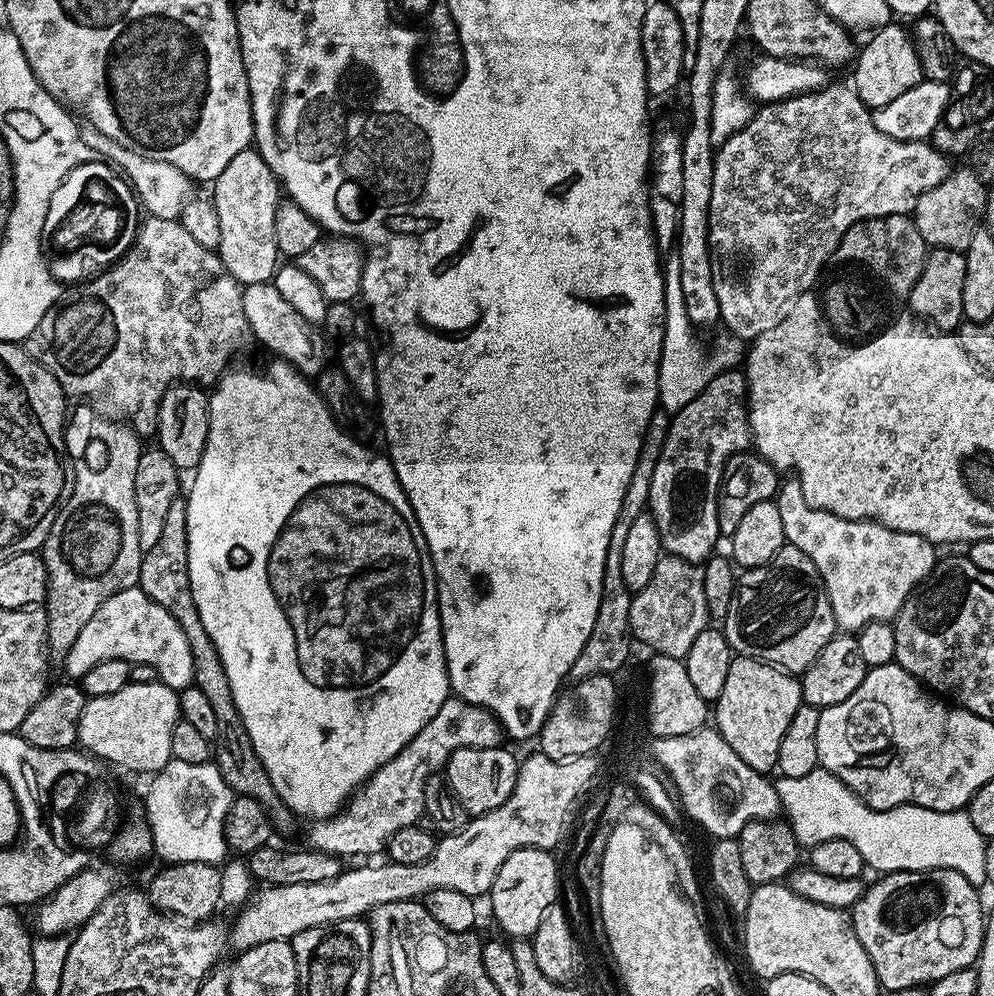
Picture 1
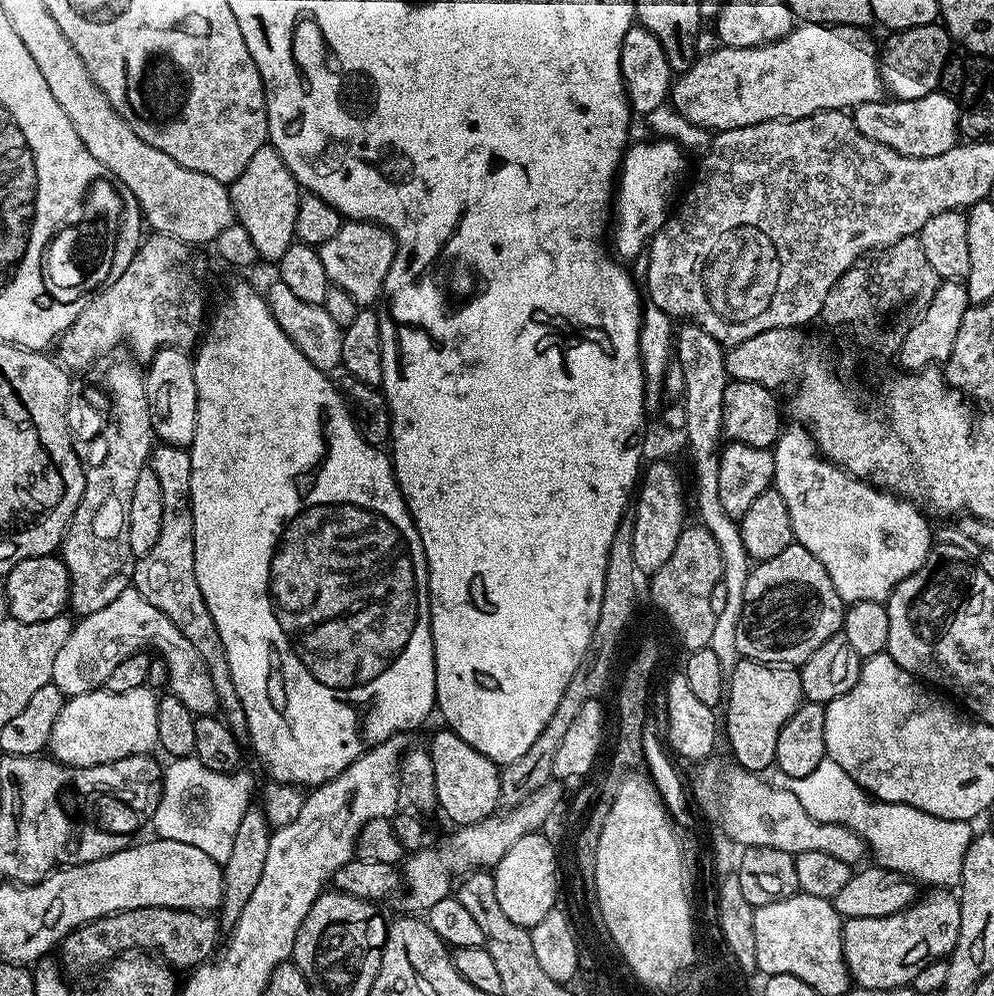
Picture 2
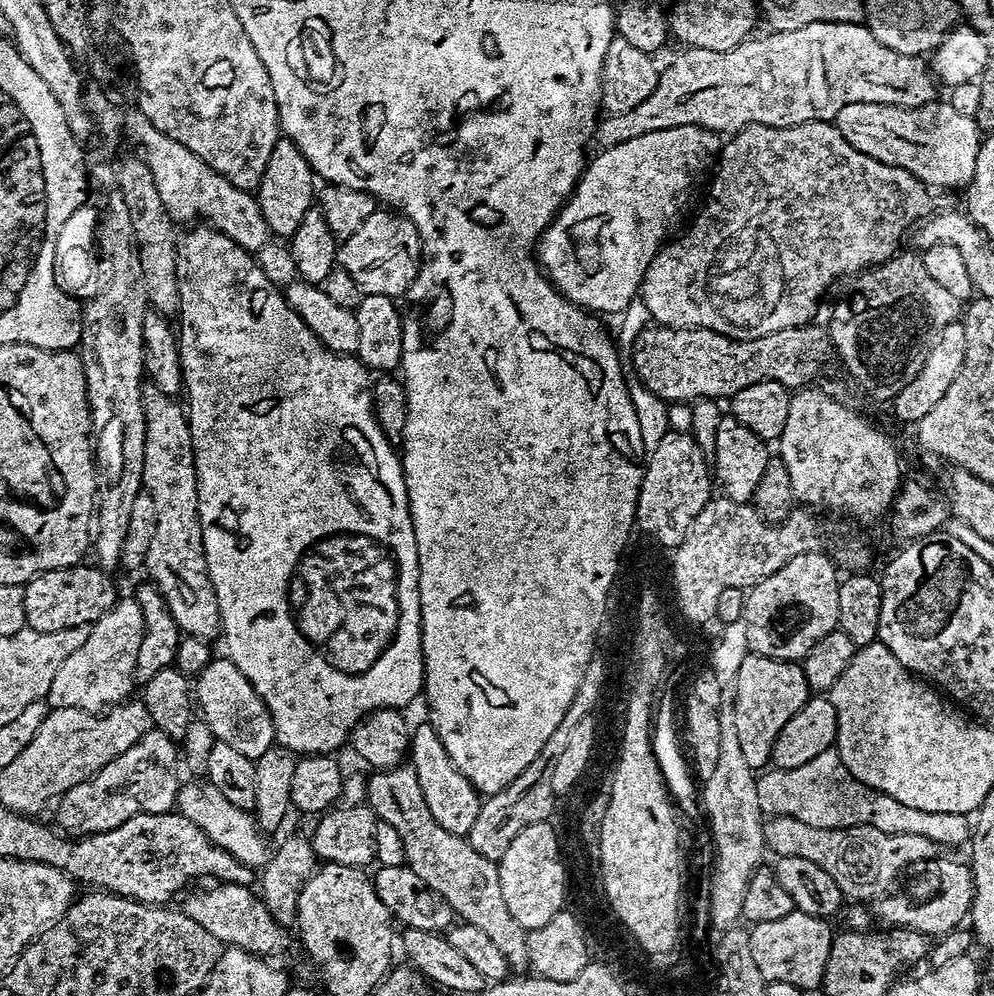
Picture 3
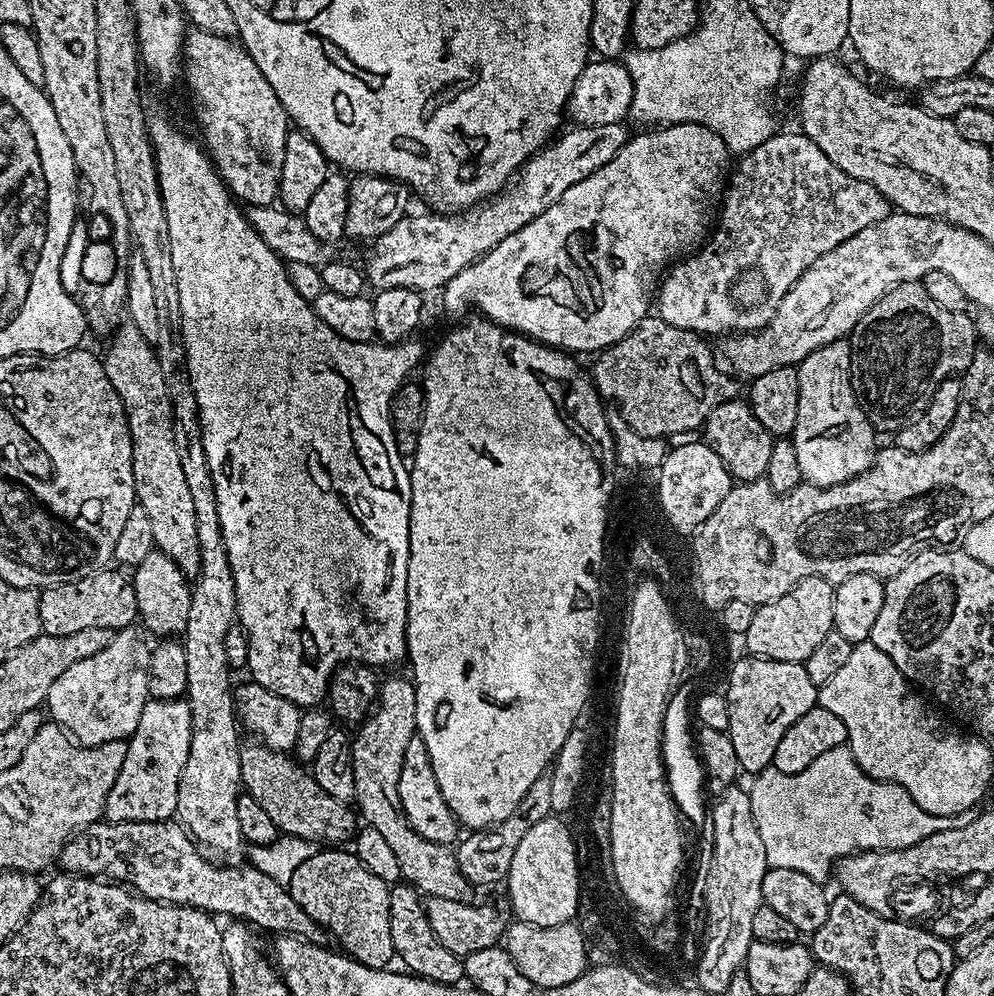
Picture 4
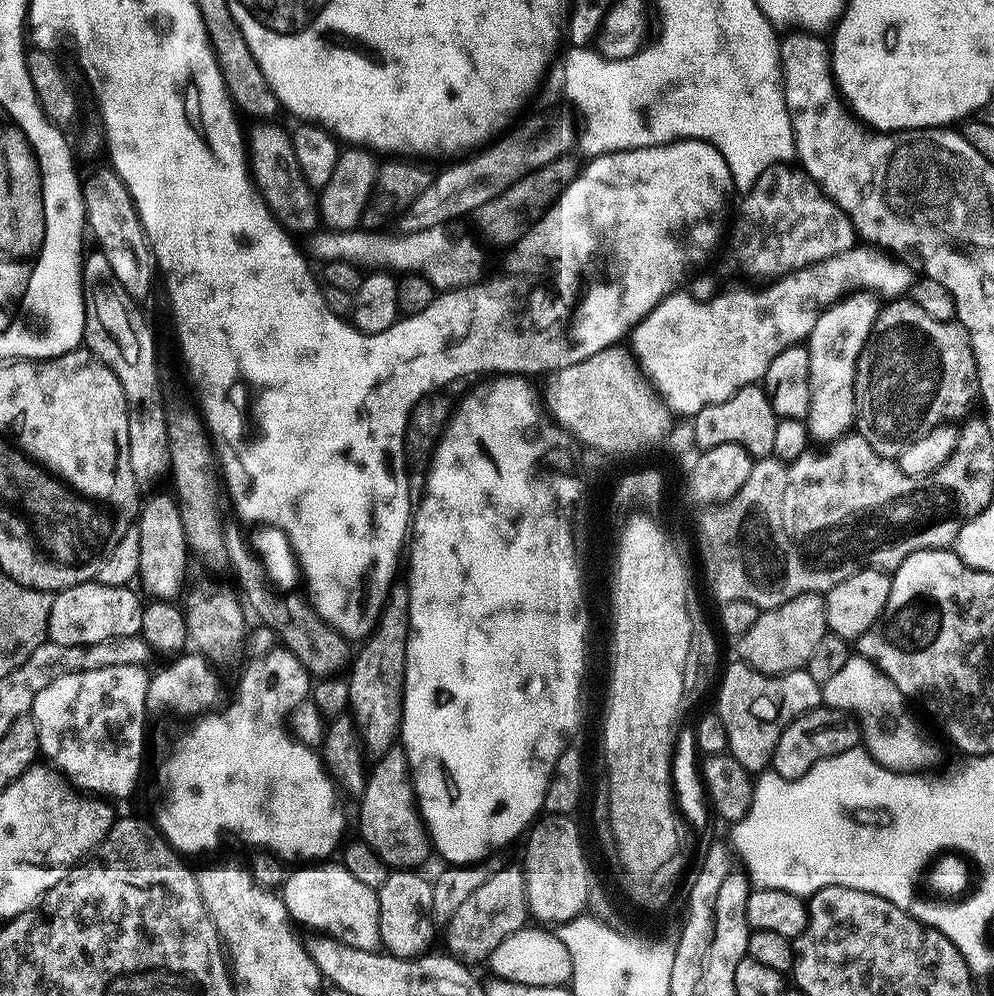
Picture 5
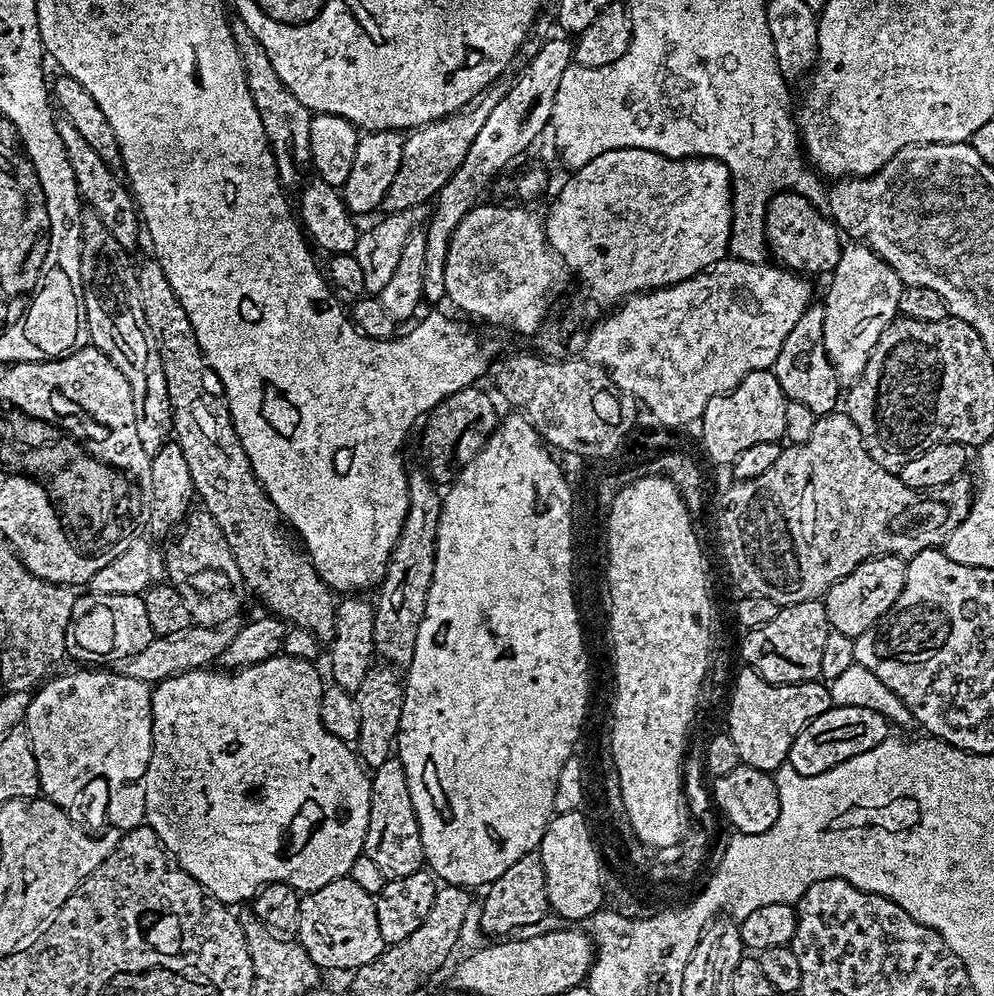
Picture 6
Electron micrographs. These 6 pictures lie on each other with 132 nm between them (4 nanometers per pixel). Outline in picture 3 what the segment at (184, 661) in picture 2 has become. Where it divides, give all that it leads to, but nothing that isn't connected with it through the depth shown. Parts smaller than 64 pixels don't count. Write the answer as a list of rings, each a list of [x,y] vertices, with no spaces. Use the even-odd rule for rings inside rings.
[[[135,598],[117,599],[108,613],[88,629],[86,642],[58,666],[46,697],[52,708],[77,708],[83,712],[103,713],[133,695],[138,662],[138,642],[142,642],[144,619]],[[221,658],[210,661],[201,670],[200,677],[194,680],[194,692],[198,697],[199,715],[216,740],[226,742],[226,746],[231,746],[253,761],[262,758],[262,754],[266,754],[266,750],[277,743],[268,708],[246,678],[246,674],[242,674],[242,670],[238,670],[232,660]]]

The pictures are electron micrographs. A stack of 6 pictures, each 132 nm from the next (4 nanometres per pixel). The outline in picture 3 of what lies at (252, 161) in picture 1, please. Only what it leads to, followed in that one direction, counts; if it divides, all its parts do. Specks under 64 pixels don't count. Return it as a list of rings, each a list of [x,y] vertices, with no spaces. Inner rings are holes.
[[[282,138],[274,146],[270,154],[270,162],[266,164],[266,174],[254,195],[260,204],[262,218],[266,222],[269,233],[276,238],[291,238],[294,230],[298,230],[298,222],[306,215],[306,210],[314,204],[314,173],[306,162],[306,158],[294,141]]]

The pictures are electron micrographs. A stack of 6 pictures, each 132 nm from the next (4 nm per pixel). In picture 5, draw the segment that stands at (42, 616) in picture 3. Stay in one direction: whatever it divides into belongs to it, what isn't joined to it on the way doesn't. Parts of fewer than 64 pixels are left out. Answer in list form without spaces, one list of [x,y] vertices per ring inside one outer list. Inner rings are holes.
[[[89,582],[55,593],[50,606],[48,640],[58,646],[97,644],[123,636],[140,636],[145,605],[140,604],[131,587],[108,586]]]

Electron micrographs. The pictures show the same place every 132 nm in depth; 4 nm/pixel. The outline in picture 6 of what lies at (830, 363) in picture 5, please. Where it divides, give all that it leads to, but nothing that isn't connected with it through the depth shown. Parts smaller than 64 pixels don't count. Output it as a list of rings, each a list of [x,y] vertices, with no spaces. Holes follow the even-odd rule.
[[[852,242],[841,251],[838,266],[831,273],[832,281],[828,284],[828,297],[822,300],[824,305],[824,325],[822,326],[822,338],[824,349],[830,358],[830,362],[836,371],[836,378],[841,385],[851,386],[856,379],[866,370],[866,362],[878,342],[882,338],[882,330],[890,326],[890,322],[898,316],[898,298],[902,287],[898,274],[887,262],[872,251],[863,242]]]

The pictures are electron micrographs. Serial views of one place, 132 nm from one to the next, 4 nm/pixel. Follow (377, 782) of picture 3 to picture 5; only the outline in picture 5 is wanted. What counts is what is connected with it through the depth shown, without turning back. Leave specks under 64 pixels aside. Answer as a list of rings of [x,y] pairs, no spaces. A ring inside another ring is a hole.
[[[404,594],[396,595],[389,595],[378,627],[363,641],[364,649],[361,650],[360,657],[357,655],[350,664],[352,677],[347,677],[346,680],[350,715],[356,722],[356,731],[359,733],[363,751],[369,757],[376,756],[375,758],[384,758],[389,755],[388,751],[391,750],[392,743],[397,743],[400,723],[404,720],[404,675],[406,674],[406,646],[410,635],[410,625],[408,623],[408,597]]]

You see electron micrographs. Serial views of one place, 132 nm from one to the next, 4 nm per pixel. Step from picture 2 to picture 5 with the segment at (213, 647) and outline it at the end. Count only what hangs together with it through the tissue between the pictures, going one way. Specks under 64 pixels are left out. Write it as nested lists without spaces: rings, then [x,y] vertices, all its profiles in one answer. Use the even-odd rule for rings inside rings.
[[[103,254],[85,255],[82,260],[84,283],[84,338],[87,351],[113,372],[126,394],[128,403],[128,429],[130,430],[130,470],[134,470],[136,483],[141,486],[152,484],[169,475],[172,467],[170,446],[166,434],[166,392],[160,389],[160,368],[156,365],[156,340],[140,313],[141,305],[121,286],[110,270],[110,262]]]

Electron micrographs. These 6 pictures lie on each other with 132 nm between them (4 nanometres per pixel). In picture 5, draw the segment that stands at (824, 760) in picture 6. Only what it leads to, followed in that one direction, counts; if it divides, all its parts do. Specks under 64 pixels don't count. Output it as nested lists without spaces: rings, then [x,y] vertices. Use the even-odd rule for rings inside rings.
[[[827,706],[812,708],[790,722],[786,730],[782,730],[782,738],[778,738],[778,746],[774,746],[770,768],[782,778],[797,780],[805,776],[818,762],[857,747],[861,740],[860,726],[852,713]]]

